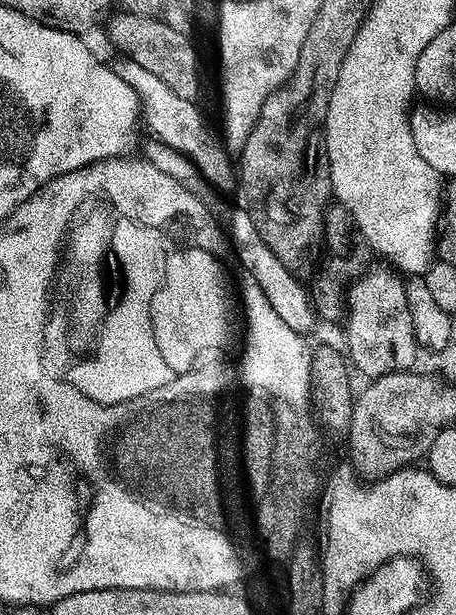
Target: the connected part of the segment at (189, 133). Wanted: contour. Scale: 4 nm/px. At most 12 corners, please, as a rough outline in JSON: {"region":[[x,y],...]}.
{"region":[[126,59],[112,69],[135,89],[156,142],[211,186],[235,187],[234,160],[197,103]]}

